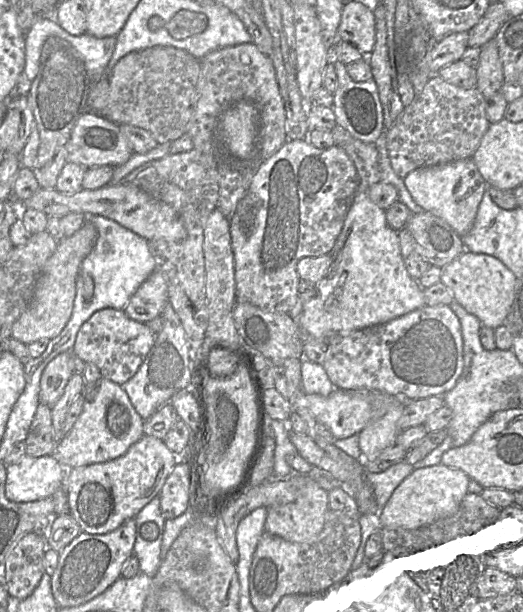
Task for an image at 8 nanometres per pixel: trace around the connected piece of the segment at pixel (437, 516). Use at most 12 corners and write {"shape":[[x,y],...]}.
{"shape":[[442,464],[414,470],[385,529],[419,534],[454,516],[470,477]]}

